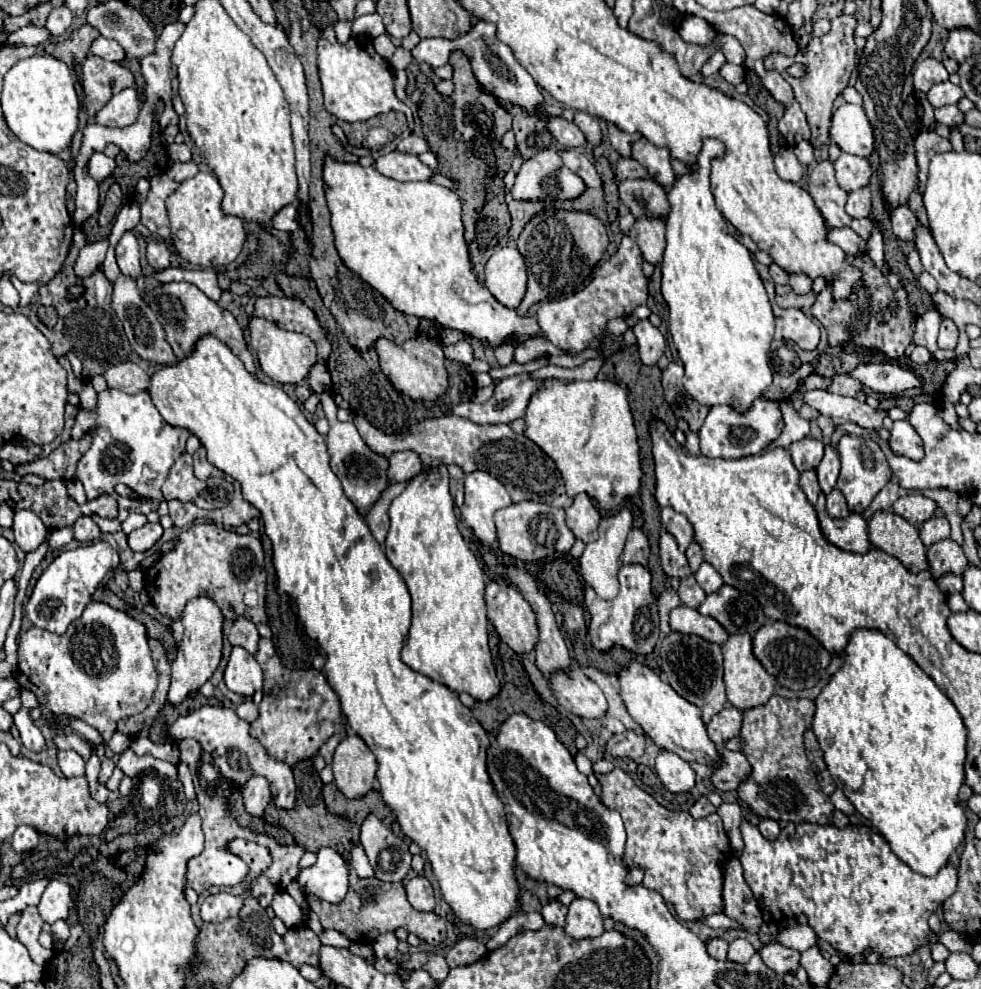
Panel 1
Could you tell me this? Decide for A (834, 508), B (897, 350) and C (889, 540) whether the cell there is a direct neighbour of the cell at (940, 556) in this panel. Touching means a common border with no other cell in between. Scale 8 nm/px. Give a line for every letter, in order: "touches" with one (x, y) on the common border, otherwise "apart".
A: apart
B: apart
C: touches (927, 558)

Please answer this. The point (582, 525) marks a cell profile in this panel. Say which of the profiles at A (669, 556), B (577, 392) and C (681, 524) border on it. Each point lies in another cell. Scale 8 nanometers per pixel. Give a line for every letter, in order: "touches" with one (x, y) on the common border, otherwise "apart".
A: apart
B: touches (590, 499)
C: apart

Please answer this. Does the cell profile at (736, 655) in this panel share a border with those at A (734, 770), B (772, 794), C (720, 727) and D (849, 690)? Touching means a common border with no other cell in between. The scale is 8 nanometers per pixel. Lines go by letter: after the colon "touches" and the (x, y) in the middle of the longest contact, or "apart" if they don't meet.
A: apart
B: touches (762, 704)
C: touches (735, 707)
D: apart

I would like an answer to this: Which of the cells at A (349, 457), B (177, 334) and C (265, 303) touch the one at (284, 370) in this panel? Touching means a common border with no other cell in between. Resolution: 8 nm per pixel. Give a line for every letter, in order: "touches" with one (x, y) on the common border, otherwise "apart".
A: apart
B: touches (250, 349)
C: touches (286, 328)

